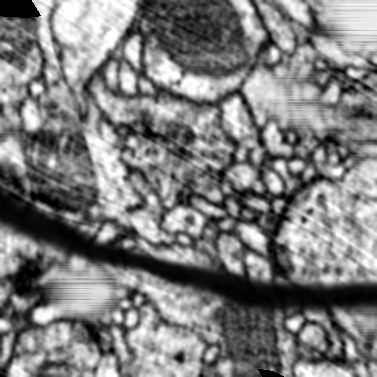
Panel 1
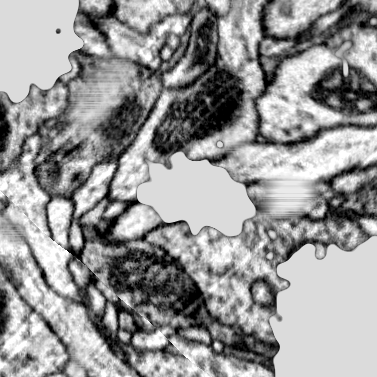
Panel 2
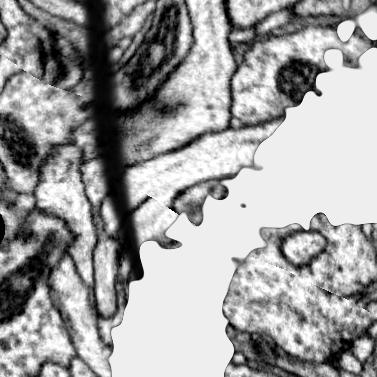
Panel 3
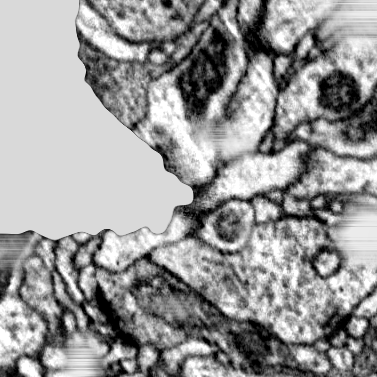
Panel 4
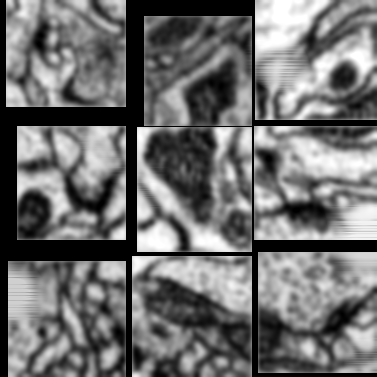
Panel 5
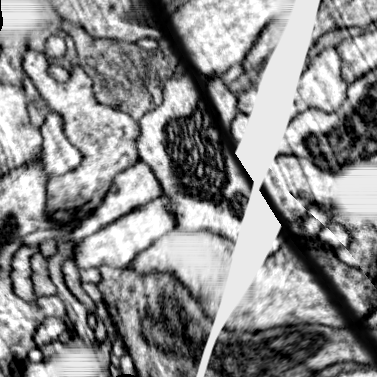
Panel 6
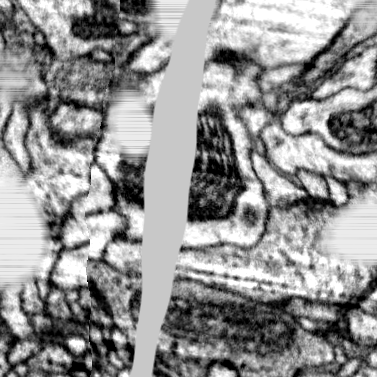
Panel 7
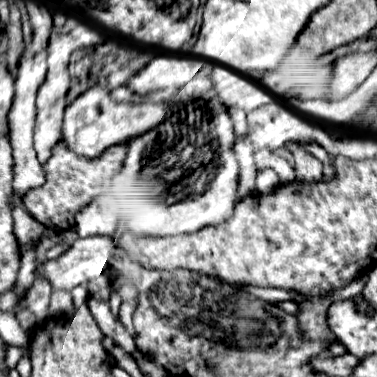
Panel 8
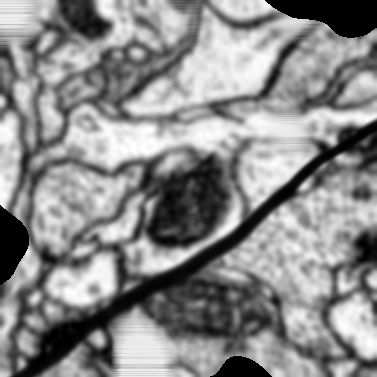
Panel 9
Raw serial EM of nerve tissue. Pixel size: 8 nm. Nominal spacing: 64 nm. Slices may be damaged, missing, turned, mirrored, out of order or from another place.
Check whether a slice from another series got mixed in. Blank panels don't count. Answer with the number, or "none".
1

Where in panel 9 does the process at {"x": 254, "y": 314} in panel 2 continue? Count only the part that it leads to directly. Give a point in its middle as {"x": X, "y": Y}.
{"x": 291, "y": 245}

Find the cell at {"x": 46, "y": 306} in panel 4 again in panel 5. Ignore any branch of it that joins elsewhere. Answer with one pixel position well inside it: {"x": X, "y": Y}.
{"x": 46, "y": 295}

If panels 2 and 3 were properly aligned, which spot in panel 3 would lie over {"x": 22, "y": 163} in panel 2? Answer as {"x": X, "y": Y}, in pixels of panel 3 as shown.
{"x": 66, "y": 173}

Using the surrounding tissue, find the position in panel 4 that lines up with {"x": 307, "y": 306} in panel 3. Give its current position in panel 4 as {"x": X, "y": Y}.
{"x": 299, "y": 294}

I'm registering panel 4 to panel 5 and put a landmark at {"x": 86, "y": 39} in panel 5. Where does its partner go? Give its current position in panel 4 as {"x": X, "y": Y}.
{"x": 88, "y": 57}

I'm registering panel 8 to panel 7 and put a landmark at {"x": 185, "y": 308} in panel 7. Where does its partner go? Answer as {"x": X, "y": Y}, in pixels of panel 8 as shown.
{"x": 175, "y": 297}

